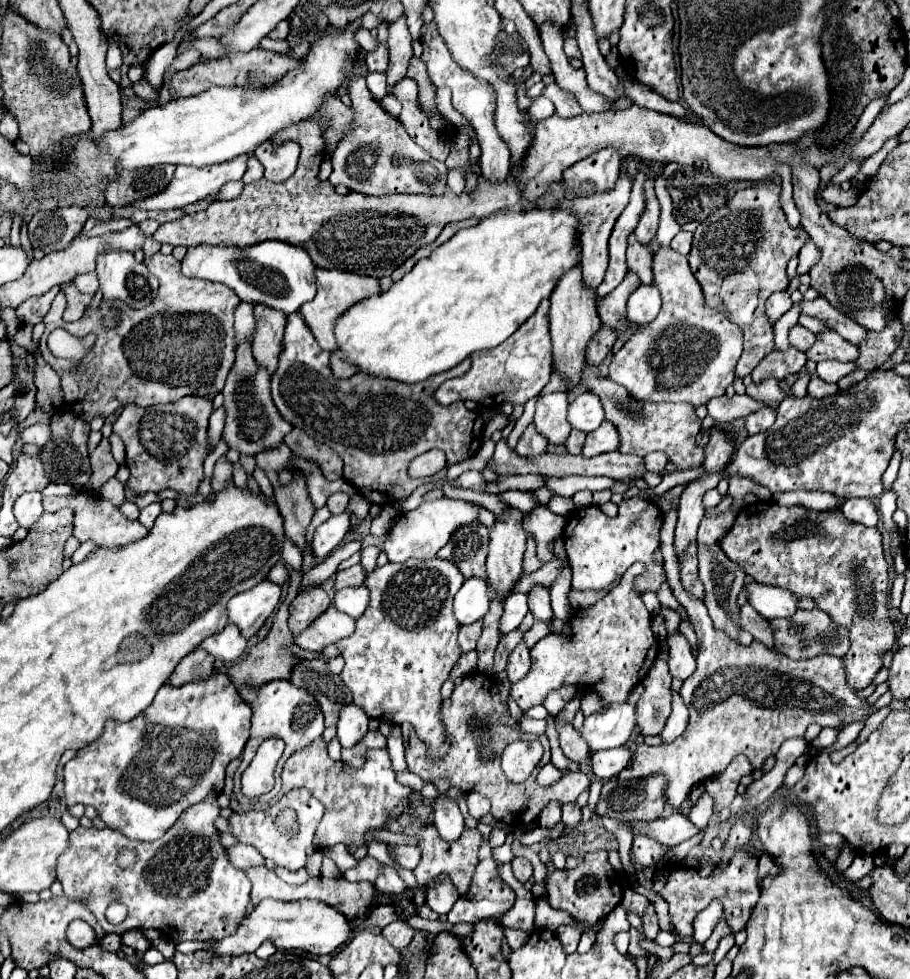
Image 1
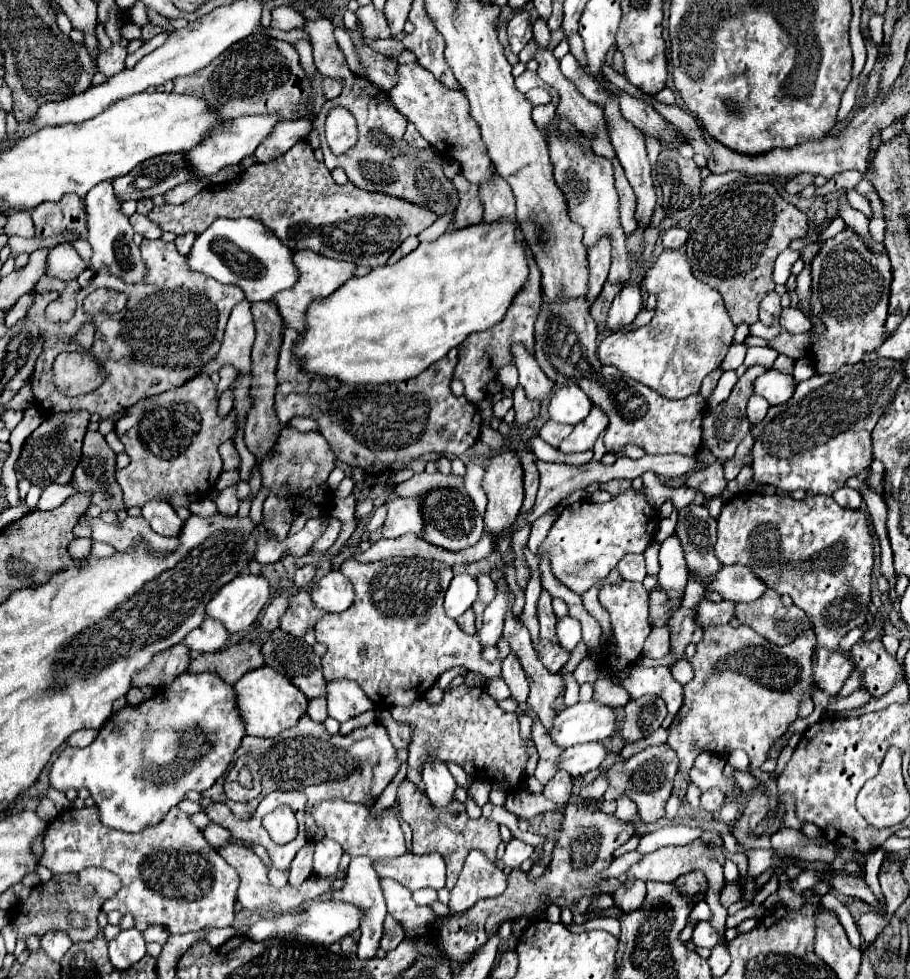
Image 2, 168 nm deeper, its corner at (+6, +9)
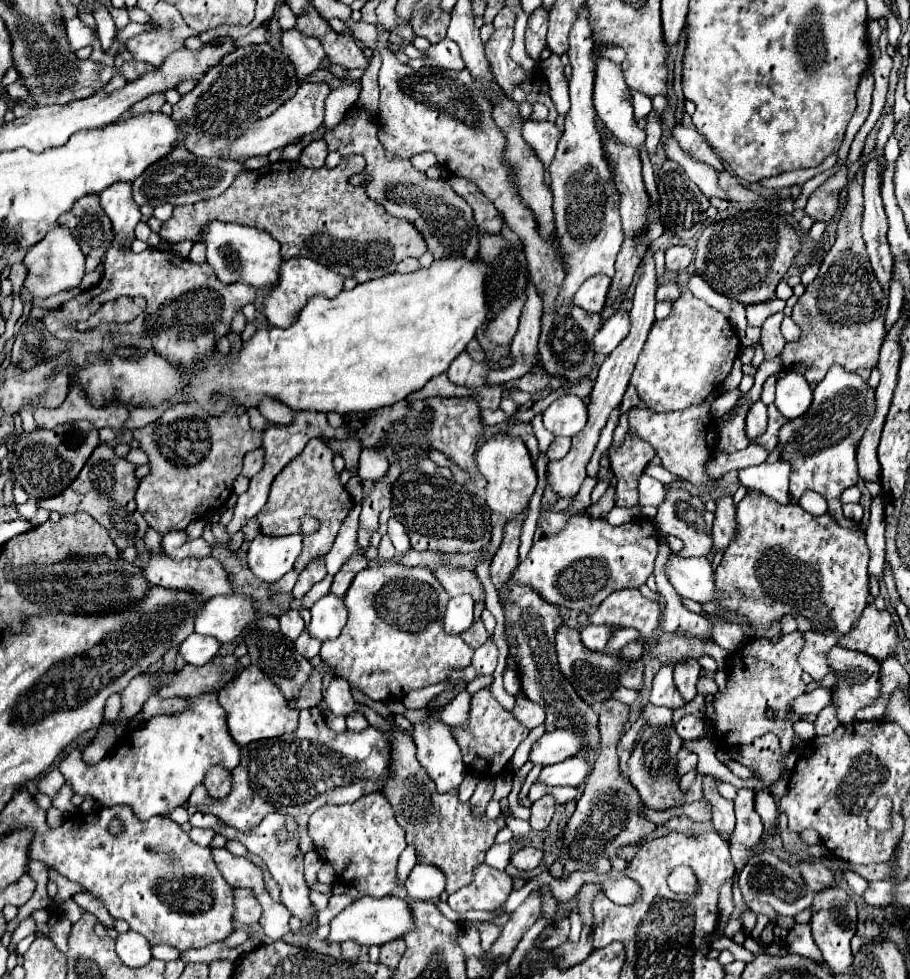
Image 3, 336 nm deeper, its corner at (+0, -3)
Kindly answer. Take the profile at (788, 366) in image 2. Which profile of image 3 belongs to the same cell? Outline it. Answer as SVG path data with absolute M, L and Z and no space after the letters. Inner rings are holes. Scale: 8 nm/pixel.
M775 375L770 376L763 385L763 390L760 396L760 400L768 406L774 402L775 399L775 384L777 378Z

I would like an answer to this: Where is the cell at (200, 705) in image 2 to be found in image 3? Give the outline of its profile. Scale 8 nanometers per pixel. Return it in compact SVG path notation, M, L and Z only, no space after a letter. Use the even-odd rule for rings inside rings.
M204 693L194 697L192 707L180 715L150 717L144 727L130 731L130 741L120 739L116 743L116 749L110 755L106 755L100 763L86 765L82 761L80 751L72 749L68 755L62 757L58 769L62 771L66 781L72 783L74 793L92 795L104 807L128 805L136 811L138 819L150 819L152 815L168 815L174 807L182 805L190 797L192 789L202 783L208 767L220 763L228 767L228 771L232 771L238 765L238 761L240 761L240 747L228 735L224 709L220 707L216 693Z

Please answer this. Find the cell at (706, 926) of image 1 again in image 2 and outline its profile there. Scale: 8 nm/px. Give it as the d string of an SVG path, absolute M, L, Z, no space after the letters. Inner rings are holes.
M698 921L694 927L694 933L692 933L692 941L696 947L712 949L720 941L720 935L712 929L712 925L708 921Z

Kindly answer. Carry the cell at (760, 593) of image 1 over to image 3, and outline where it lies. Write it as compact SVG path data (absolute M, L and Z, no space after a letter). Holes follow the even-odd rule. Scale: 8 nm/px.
M670 553L664 573L682 597L696 603L712 603L718 599L714 571L708 557L680 557Z

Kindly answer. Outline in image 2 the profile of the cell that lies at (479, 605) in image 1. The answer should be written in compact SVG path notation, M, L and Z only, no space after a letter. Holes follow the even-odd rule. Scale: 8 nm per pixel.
M468 573L454 575L454 579L446 591L446 601L444 601L446 615L450 615L452 619L458 619L466 609L472 607L476 597L478 597L476 577L468 575Z

